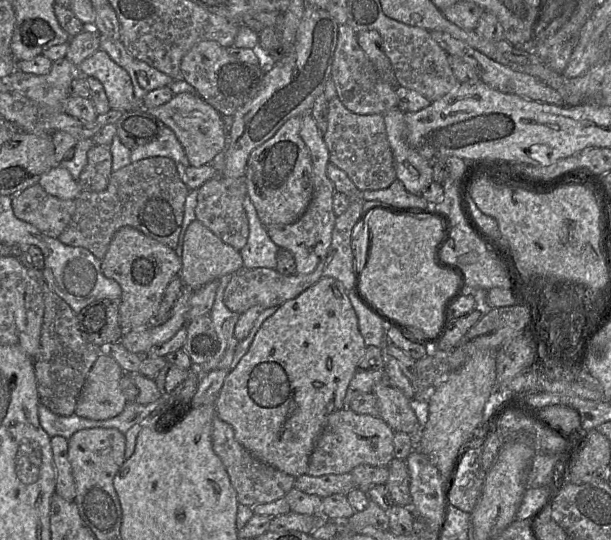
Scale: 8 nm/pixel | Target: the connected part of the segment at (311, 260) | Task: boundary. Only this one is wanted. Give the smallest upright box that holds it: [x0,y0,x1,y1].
[266,113,336,274]

